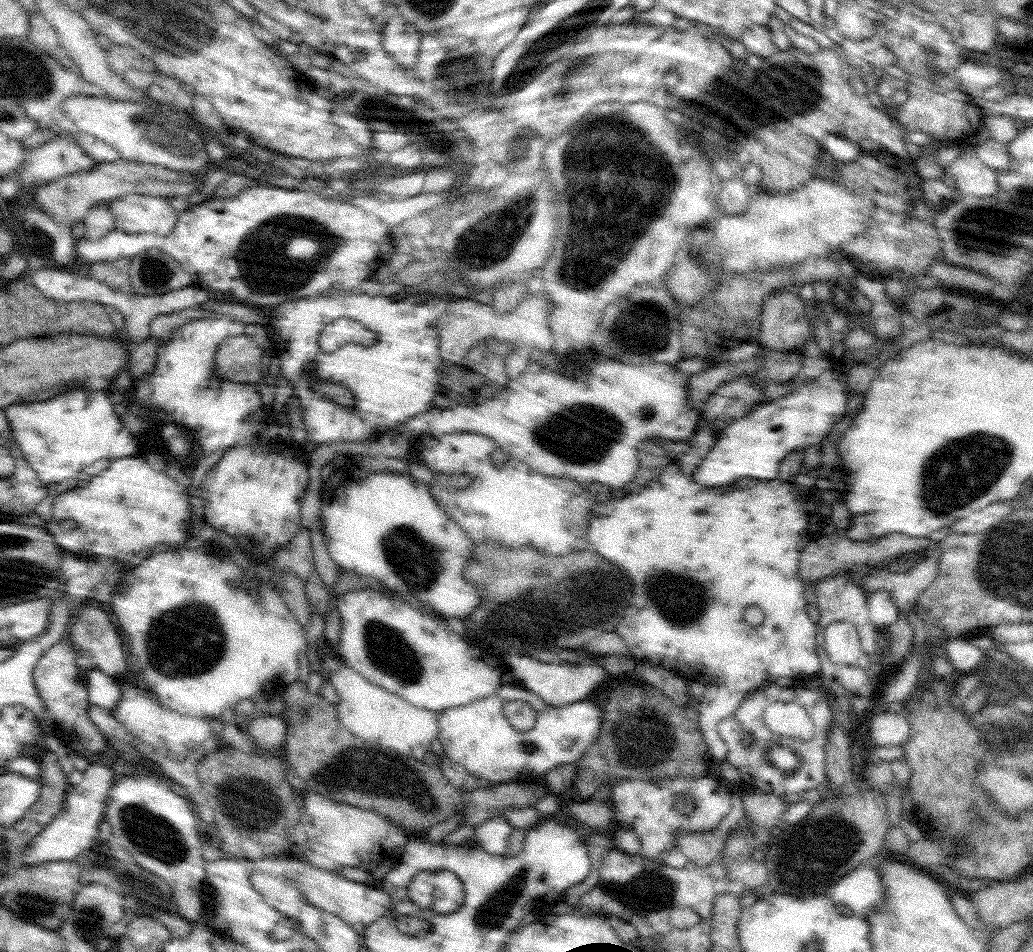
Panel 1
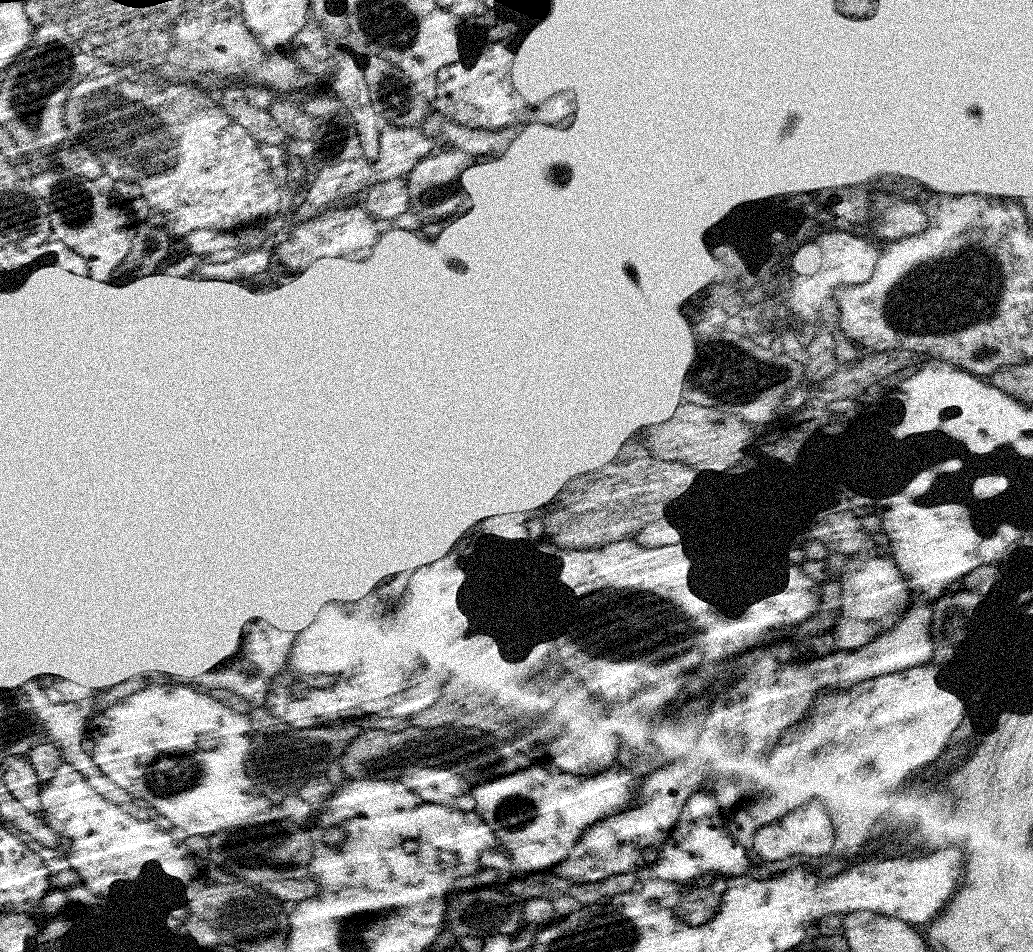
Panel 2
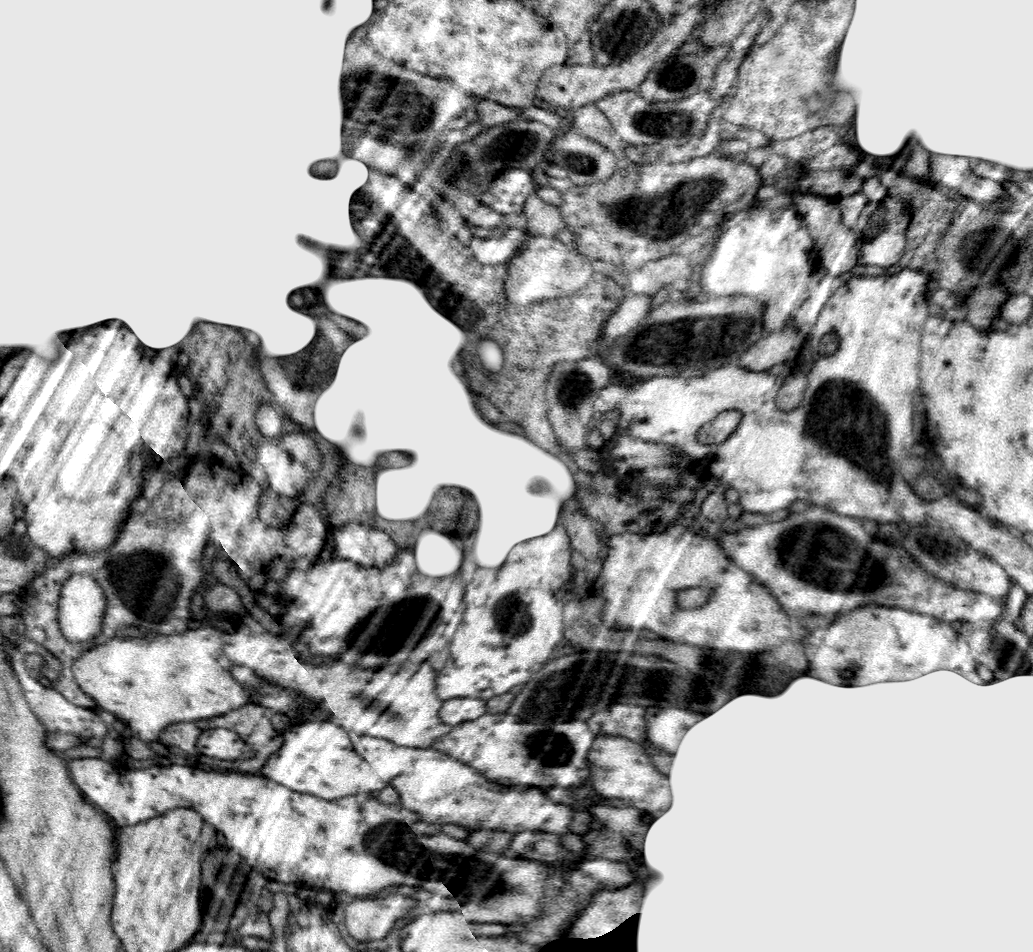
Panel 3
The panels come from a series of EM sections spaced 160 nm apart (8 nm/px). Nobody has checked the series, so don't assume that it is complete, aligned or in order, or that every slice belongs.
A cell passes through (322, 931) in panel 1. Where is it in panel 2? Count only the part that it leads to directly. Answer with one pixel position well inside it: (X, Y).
(383, 901)

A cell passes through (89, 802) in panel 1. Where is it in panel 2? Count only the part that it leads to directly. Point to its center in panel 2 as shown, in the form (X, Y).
(125, 858)

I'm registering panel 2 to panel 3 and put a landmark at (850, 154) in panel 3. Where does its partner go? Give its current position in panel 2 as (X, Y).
(173, 265)

